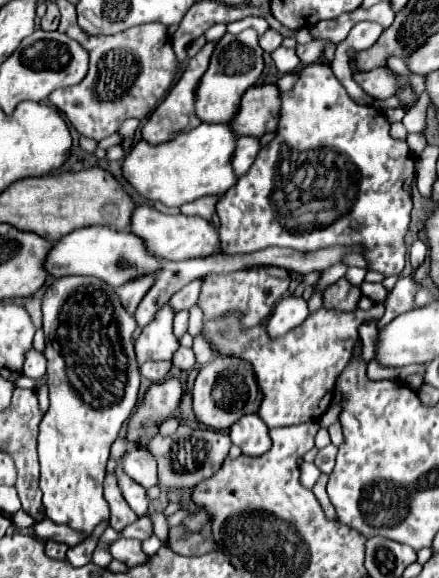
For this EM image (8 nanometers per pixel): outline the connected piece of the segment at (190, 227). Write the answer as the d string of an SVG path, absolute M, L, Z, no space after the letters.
M149 205L137 207L133 211L129 231L133 235L139 235L147 251L151 251L151 255L163 261L185 261L195 257L207 257L219 251L219 233L209 221L201 217L187 217L187 215L163 215Z

